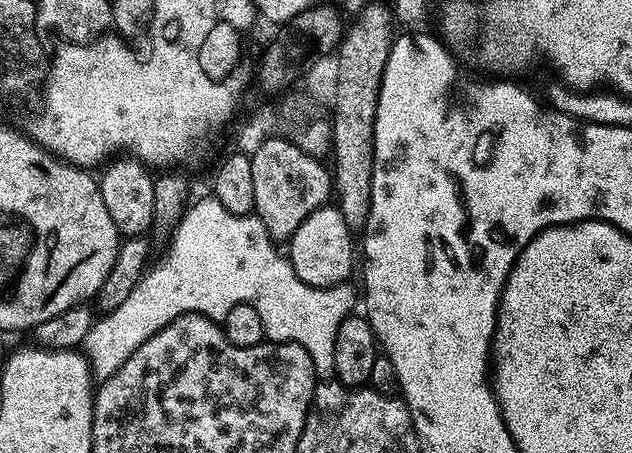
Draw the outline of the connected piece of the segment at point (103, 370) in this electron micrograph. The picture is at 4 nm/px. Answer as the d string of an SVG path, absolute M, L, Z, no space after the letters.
M214 198L199 200L194 204L195 201L184 211L179 223L174 225L172 232L175 233L171 236L167 253L148 267L141 282L133 286L129 298L125 298L125 302L121 302L117 310L100 315L89 330L85 341L85 355L91 362L94 379L99 382L109 379L117 370L121 370L121 366L125 366L125 362L129 362L137 346L149 342L153 334L169 326L177 317L195 312L222 322L225 314L229 314L229 310L233 310L233 306L238 304L253 306L253 310L261 314L268 341L277 344L293 342L297 346L305 346L305 350L309 350L309 358L313 358L316 377L334 377L333 350L337 346L337 326L341 326L346 316L352 315L354 308L351 307L357 304L356 289L354 292L347 282L327 289L311 288L294 273L288 257L282 251L279 253L279 248L275 245L278 244L276 237L271 235L271 231L259 221L258 216L242 216L230 212Z

